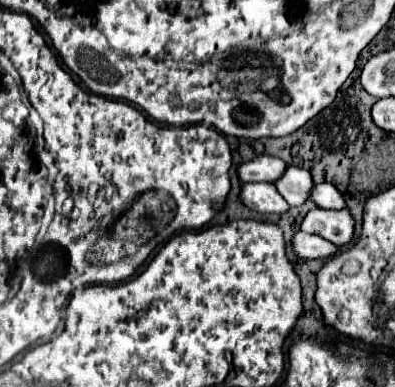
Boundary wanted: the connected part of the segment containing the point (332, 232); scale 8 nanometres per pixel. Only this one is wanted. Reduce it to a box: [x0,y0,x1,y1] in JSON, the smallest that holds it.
[302,209,354,247]

